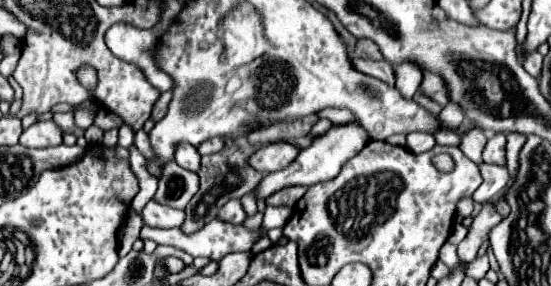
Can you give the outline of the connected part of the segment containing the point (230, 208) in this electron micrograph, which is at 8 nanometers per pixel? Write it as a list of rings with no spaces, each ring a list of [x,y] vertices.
[[[232,199],[232,201],[228,201],[228,203],[226,203],[226,205],[220,209],[218,217],[224,217],[224,221],[244,223],[248,215],[246,215],[246,211],[244,211],[244,207],[242,207],[240,199]]]

